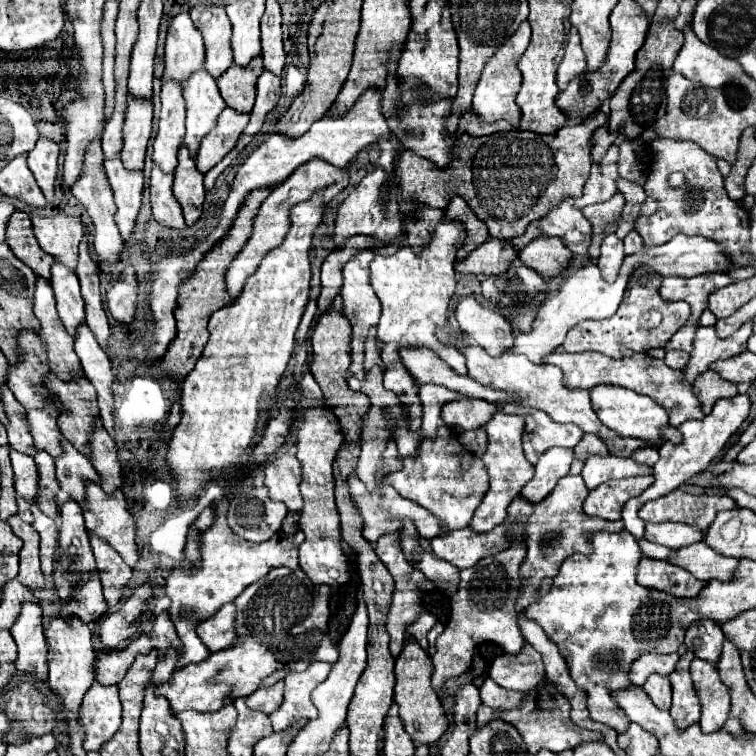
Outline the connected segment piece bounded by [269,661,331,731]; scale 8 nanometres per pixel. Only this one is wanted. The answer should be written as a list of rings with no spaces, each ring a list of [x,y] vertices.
[[[311,663],[303,673],[289,673],[285,681],[285,699],[277,711],[269,715],[273,723],[273,731],[287,729],[293,721],[299,719],[315,719],[317,709],[311,703],[311,691],[327,679],[331,671],[329,663]]]

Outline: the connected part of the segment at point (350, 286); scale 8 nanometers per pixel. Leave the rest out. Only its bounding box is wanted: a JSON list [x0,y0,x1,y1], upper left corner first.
[341,249,381,379]

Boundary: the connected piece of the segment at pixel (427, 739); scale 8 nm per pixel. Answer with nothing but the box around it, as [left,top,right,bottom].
[395,639,449,747]

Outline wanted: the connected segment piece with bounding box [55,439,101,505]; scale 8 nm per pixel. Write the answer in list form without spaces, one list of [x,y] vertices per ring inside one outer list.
[[[63,439],[63,457],[55,459],[57,465],[57,481],[61,485],[61,489],[81,505],[81,497],[85,497],[85,481],[97,481],[99,485],[99,477],[97,471],[93,469],[91,461],[81,455],[69,441]]]

